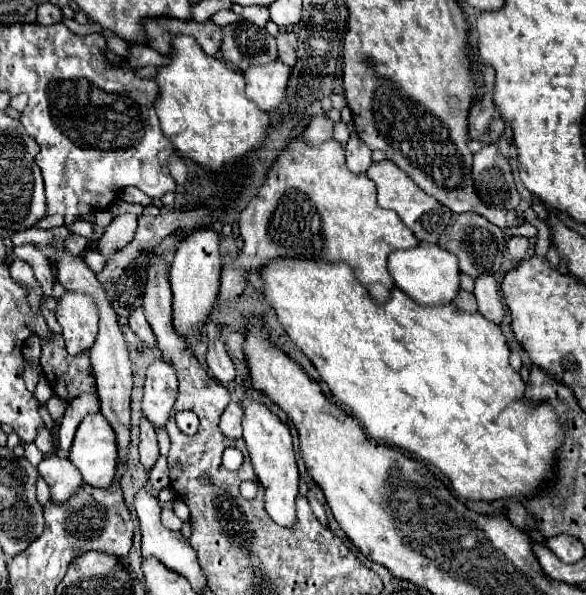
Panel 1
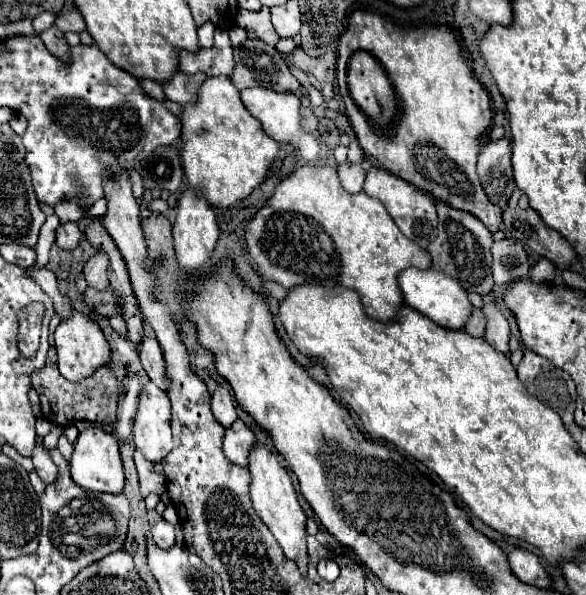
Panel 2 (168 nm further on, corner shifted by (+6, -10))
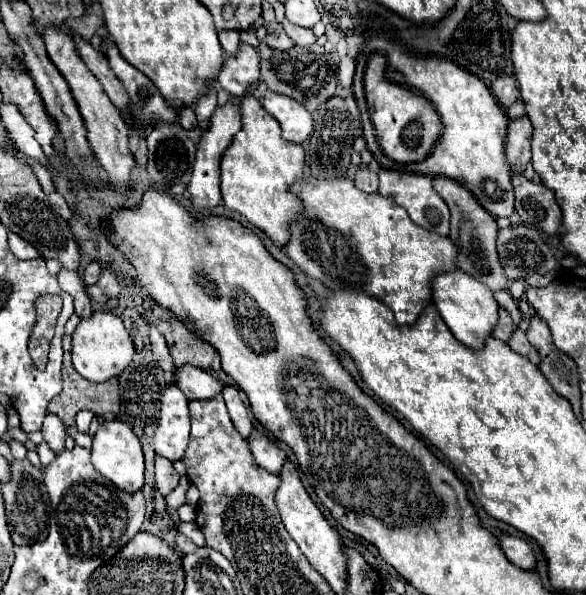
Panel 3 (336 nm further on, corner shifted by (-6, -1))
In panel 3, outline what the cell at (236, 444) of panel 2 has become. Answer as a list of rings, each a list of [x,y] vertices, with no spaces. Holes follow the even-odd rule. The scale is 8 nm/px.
[[[254,428],[252,434],[248,436],[248,446],[250,446],[250,450],[252,450],[254,460],[256,460],[262,468],[270,470],[272,474],[278,474],[278,472],[280,472],[280,468],[282,468],[282,464],[284,464],[284,460],[286,460],[286,454],[284,454],[284,450],[280,450],[268,436],[264,436],[262,432],[258,432],[258,430]]]

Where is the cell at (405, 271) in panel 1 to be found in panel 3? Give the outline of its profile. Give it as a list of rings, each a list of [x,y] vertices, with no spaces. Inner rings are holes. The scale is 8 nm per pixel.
[[[454,270],[454,272],[438,274],[432,280],[432,294],[434,294],[434,304],[442,320],[450,328],[450,332],[466,346],[482,348],[484,340],[490,336],[498,320],[498,302],[494,300],[492,290],[488,290],[482,282],[476,282],[472,276],[464,274],[462,270]]]

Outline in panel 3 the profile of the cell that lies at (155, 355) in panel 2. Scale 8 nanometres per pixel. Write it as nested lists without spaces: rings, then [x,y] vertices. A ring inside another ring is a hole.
[[[194,366],[176,368],[176,386],[188,396],[188,400],[212,398],[224,388],[206,370],[200,370],[200,368],[194,368]]]

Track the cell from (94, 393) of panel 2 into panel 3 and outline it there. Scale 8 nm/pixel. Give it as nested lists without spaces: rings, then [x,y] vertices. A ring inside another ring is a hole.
[[[70,352],[64,354],[62,386],[62,392],[56,398],[52,398],[48,410],[56,414],[66,426],[74,426],[74,416],[80,410],[90,410],[96,416],[102,416],[106,412],[116,416],[120,412],[118,378],[110,378],[102,384],[82,378],[72,366]]]

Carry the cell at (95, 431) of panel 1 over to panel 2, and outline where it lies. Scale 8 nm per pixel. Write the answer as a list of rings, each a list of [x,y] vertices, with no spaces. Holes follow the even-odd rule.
[[[88,427],[86,431],[82,431],[74,445],[70,471],[72,471],[72,479],[84,489],[102,491],[102,493],[122,493],[124,469],[122,469],[122,459],[120,459],[116,437],[112,433],[106,433],[100,427]]]

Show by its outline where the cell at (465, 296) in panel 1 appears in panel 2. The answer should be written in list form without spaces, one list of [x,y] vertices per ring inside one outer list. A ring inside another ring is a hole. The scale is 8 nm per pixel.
[[[474,309],[472,315],[470,315],[470,321],[468,325],[464,327],[464,331],[472,337],[482,337],[484,335],[484,329],[486,329],[486,319],[484,319],[484,313],[480,309]]]

